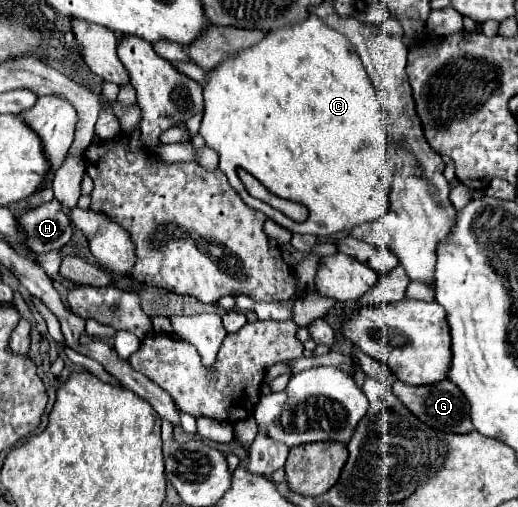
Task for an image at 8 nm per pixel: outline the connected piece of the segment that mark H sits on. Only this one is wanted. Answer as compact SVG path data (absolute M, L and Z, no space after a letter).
M51 200L21 216L29 248L39 254L59 250L71 238L71 222L65 216L61 202Z

